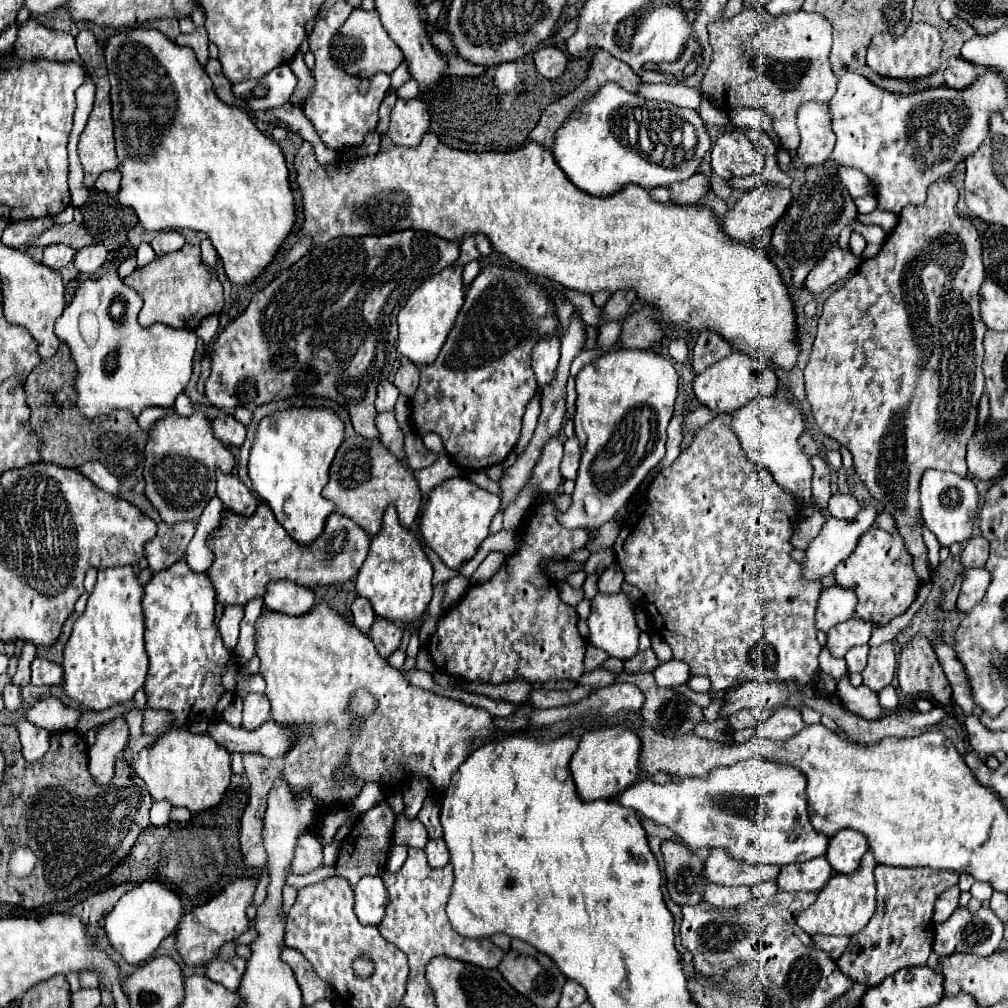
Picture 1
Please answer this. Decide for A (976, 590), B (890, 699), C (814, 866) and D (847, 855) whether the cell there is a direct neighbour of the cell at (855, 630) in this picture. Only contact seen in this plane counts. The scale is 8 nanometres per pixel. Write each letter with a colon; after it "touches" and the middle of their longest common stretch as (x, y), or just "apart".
A: apart
B: apart
C: apart
D: apart

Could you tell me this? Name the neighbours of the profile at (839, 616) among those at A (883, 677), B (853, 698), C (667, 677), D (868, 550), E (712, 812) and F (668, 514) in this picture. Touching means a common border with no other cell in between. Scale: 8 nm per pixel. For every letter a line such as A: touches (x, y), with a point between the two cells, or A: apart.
A: apart
B: apart
C: apart
D: touches (855, 593)
E: apart
F: touches (816, 610)

